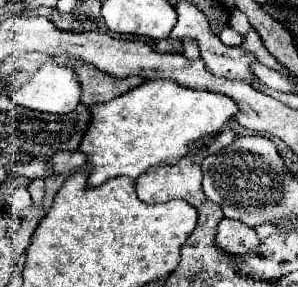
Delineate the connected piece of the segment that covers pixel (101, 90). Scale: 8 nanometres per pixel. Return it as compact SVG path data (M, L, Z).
M73 61L73 65L77 67L79 79L81 79L81 89L83 89L81 103L85 103L85 105L111 101L111 99L119 97L121 93L125 93L145 81L141 75L129 75L125 79L119 79L115 75L99 71L97 67L93 67L87 61Z

